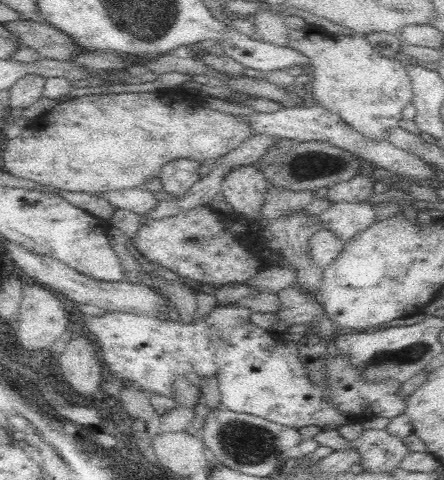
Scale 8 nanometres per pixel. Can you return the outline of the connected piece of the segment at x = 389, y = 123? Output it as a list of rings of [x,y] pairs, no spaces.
[[[305,22],[299,30],[288,31],[289,47],[303,53],[309,59],[314,76],[307,87],[306,97],[315,105],[323,105],[328,112],[340,116],[354,131],[370,141],[386,140],[386,131],[398,127],[402,111],[412,103],[412,84],[403,63],[398,59],[380,56],[364,37],[337,35],[320,26]]]

